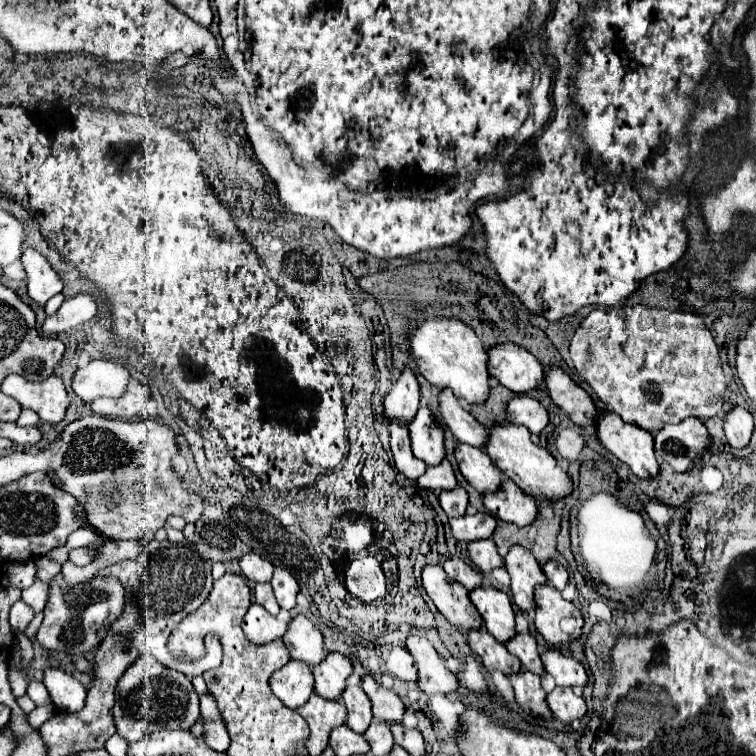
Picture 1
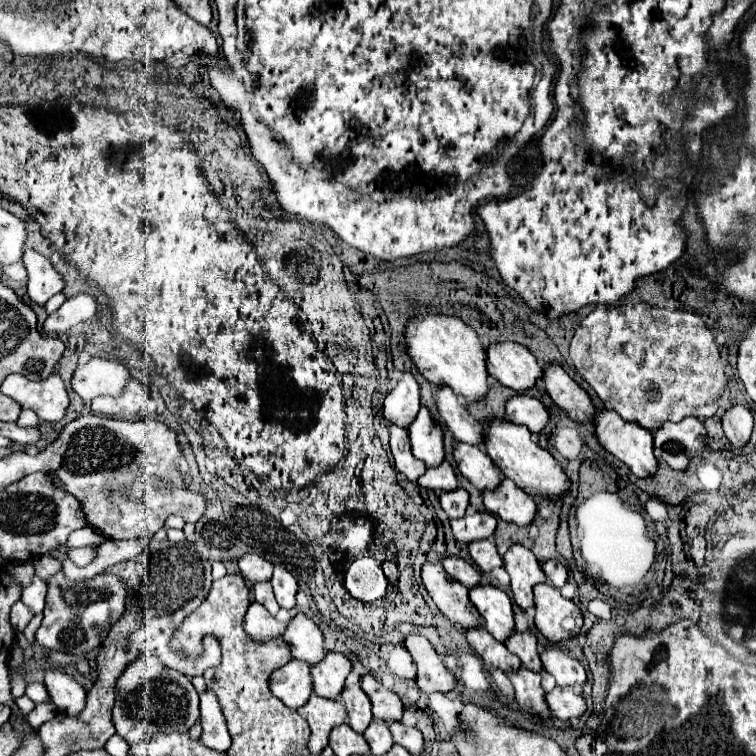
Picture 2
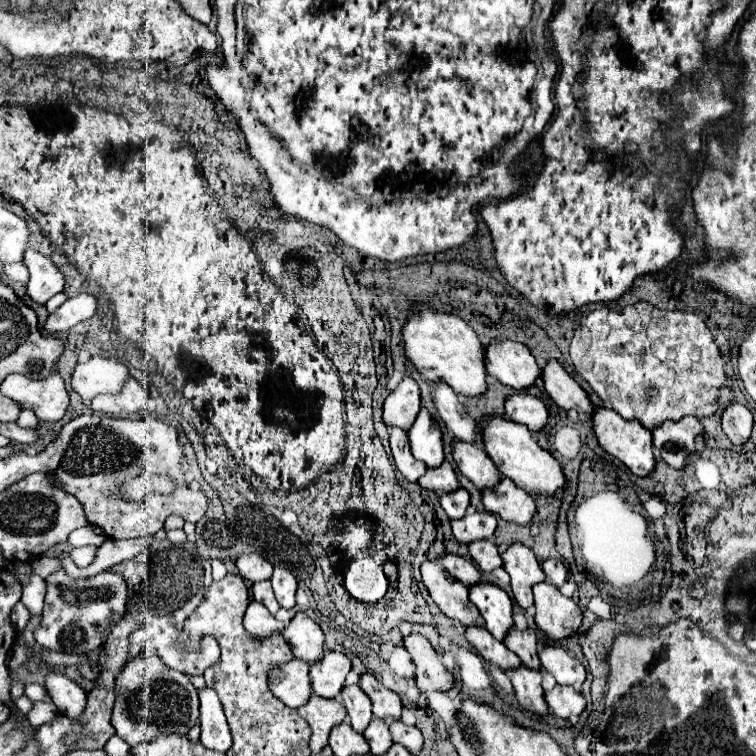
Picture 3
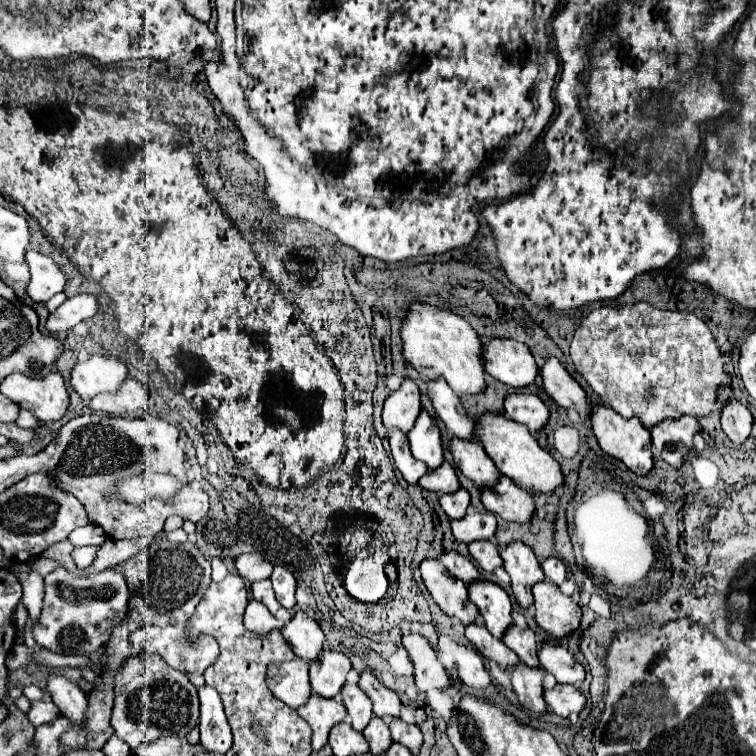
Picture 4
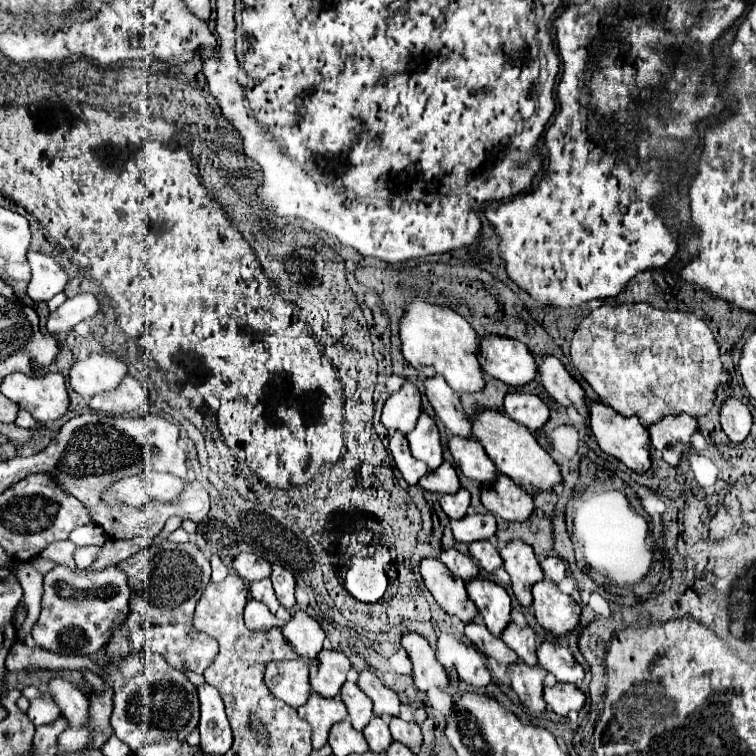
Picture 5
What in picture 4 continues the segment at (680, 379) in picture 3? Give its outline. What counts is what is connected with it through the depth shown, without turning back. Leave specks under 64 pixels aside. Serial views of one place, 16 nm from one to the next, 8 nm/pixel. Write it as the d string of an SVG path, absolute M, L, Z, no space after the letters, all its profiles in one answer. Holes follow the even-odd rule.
M646 302L624 308L602 306L592 310L574 332L570 358L576 372L592 386L592 390L602 398L606 406L624 418L638 418L646 428L660 424L660 420L680 418L684 414L696 418L712 414L716 408L718 388L726 382L720 350L710 328L692 312L658 310Z

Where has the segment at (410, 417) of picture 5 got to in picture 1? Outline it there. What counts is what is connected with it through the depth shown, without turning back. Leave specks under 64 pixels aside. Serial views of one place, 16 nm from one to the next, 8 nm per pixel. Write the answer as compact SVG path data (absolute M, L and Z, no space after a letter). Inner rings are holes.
M410 368L402 370L402 376L394 384L394 388L388 392L384 400L384 412L390 418L396 418L404 424L412 422L412 416L418 410L418 400L420 400L420 386Z

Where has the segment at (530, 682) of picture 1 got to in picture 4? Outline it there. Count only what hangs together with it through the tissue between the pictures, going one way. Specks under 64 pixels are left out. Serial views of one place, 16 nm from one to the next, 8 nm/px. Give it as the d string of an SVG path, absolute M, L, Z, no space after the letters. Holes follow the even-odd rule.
M518 664L516 668L510 668L508 672L514 692L518 696L518 702L538 714L546 714L546 702L544 702L544 688L542 688L542 678L544 670L542 668L528 668L526 664Z

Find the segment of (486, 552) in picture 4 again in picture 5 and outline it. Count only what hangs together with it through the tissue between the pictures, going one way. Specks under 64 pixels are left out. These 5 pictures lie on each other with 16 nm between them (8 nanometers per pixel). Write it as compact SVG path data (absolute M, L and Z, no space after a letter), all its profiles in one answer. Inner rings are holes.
M480 540L480 542L472 542L468 546L470 550L470 556L478 562L478 566L484 570L484 572L494 572L496 568L502 566L502 558L496 550L496 546L492 546L488 540Z

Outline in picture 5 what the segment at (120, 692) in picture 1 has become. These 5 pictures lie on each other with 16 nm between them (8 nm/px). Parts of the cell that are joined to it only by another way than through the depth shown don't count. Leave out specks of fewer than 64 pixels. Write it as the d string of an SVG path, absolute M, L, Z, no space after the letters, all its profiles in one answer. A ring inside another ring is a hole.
M140 652L134 654L134 666L130 662L132 660L124 658L118 666L98 666L102 668L100 676L112 676L114 682L114 734L132 750L172 736L184 740L198 726L200 704L196 686L186 678L186 674L168 666L162 656Z

